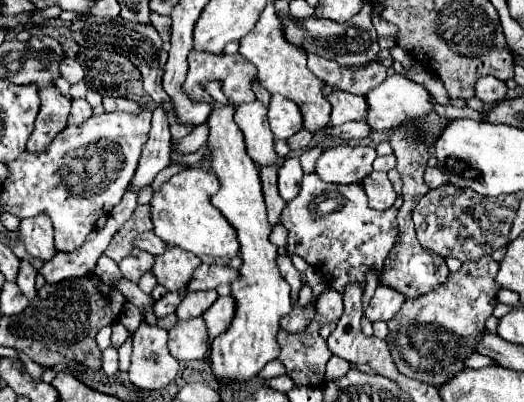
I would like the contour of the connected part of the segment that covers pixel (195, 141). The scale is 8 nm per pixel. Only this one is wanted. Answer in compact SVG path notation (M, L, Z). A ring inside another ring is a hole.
M197 125L187 137L173 139L171 145L175 145L175 151L181 151L185 155L199 151L199 147L207 141L207 125Z

